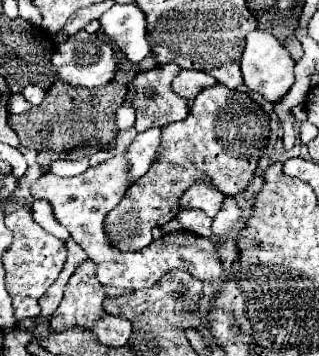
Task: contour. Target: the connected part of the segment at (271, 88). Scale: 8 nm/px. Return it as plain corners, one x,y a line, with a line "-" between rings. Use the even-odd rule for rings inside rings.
256,28
246,36
246,48
242,54
242,78
250,90
264,94
264,98
270,102
278,102
294,84
294,60
274,34

